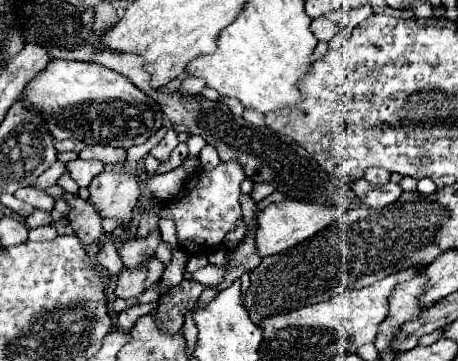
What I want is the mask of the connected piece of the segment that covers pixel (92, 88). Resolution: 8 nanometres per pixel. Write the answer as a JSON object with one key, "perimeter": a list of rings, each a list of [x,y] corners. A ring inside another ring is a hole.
{"perimeter":[[[52,60],[42,72],[34,76],[34,80],[24,88],[20,100],[26,102],[26,108],[36,108],[42,112],[44,122],[48,124],[52,136],[56,140],[76,138],[84,144],[108,144],[114,148],[130,148],[136,144],[144,144],[152,134],[156,134],[164,124],[164,112],[150,96],[146,96],[140,88],[136,88],[124,74],[118,74],[110,68],[98,66],[94,62],[64,62]]]}

